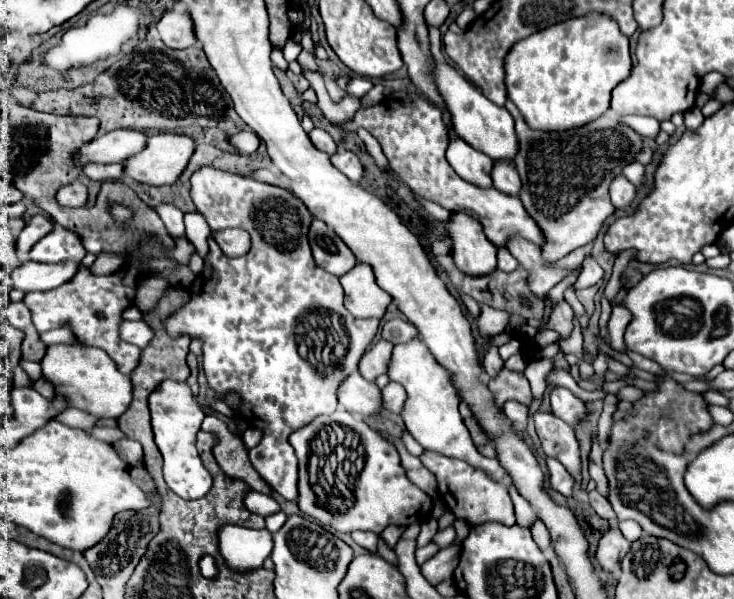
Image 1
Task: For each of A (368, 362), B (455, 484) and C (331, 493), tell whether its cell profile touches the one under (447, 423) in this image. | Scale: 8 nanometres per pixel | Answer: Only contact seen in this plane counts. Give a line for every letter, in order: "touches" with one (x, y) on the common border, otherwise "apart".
A: touches (390, 358)
B: touches (468, 463)
C: apart

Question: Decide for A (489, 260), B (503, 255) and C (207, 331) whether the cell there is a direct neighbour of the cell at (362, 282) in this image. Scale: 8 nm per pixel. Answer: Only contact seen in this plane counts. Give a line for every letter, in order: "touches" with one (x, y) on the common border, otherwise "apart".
A: apart
B: apart
C: touches (348, 309)

